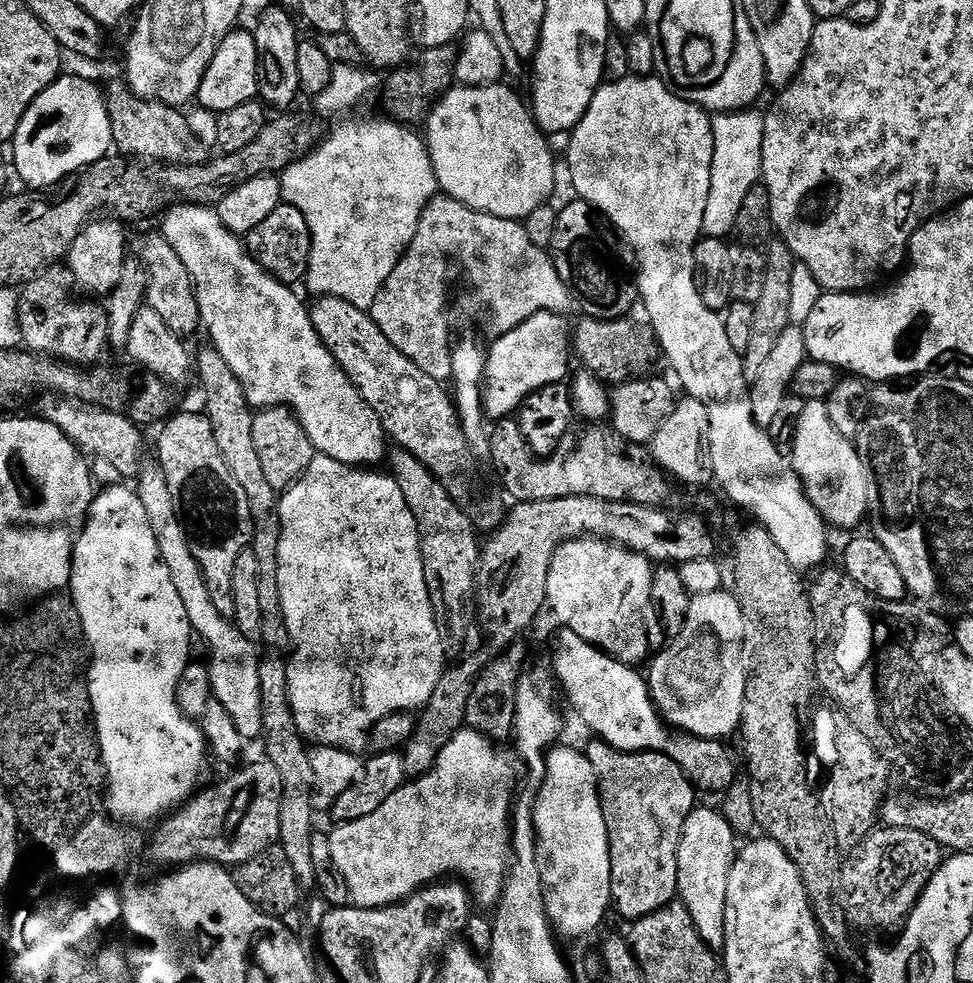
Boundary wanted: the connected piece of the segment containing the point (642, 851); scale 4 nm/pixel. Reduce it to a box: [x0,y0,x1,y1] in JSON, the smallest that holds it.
[586,739,697,922]

